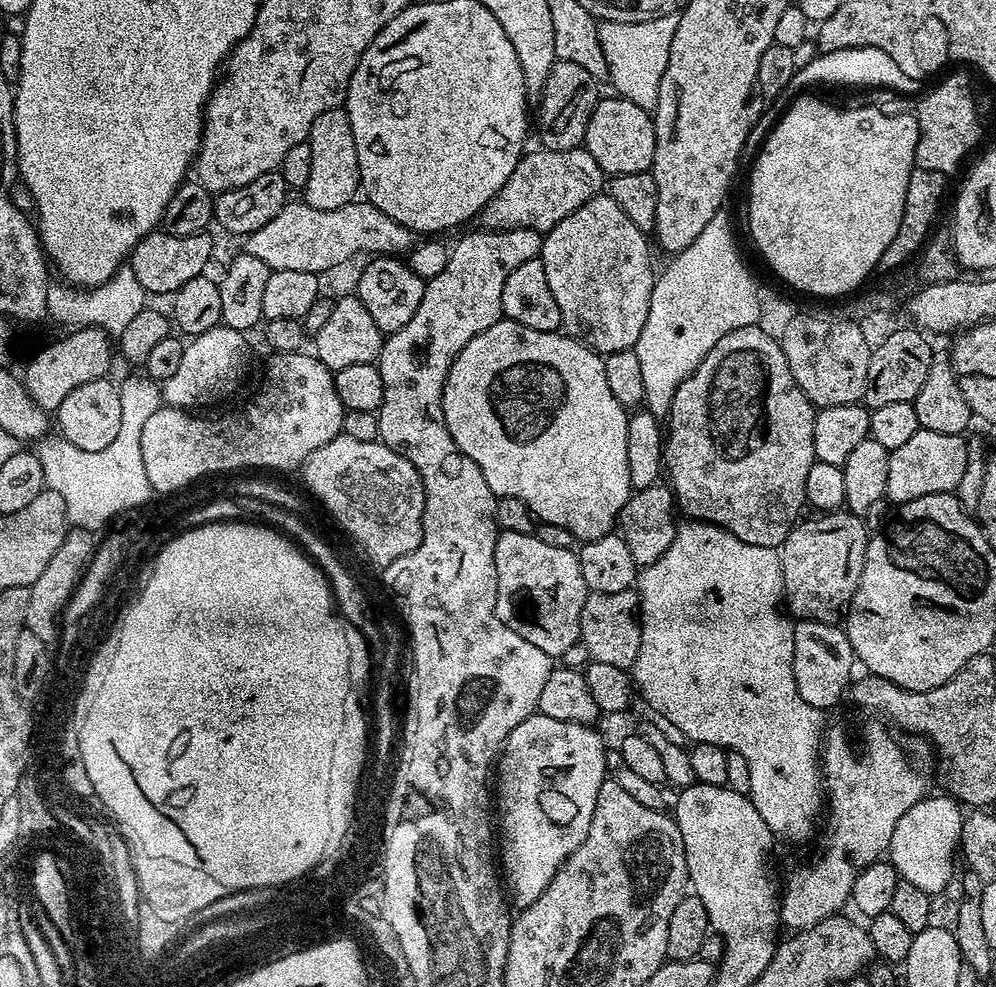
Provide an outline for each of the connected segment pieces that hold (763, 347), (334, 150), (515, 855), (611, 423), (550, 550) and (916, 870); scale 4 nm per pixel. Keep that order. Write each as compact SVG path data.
M756 324L730 330L702 358L692 375L676 387L666 417L666 480L679 511L693 520L716 524L734 534L734 538L750 542L750 546L779 549L801 519L800 511L806 508L806 477L817 461L814 454L817 411L810 398L802 394L798 382L794 382L790 362L786 362L786 354L775 335L763 332Z
M347 107L325 110L310 126L310 134L306 143L310 146L310 182L302 189L303 203L314 206L314 210L338 210L342 206L353 203L361 191L360 171L358 170L358 150L354 146L354 130L350 130L350 118Z
M534 715L526 718L526 722L522 722L518 726L514 726L514 730L510 730L510 734L506 738L503 748L500 749L498 757L498 776L500 772L500 800L498 796L498 828L504 831L504 860L502 856L502 868L508 871L508 880L506 876L506 884L516 891L516 900L520 906L533 904L542 894L542 890L546 890L546 886L550 886L550 882L554 878L554 874L564 864L564 860L574 850L578 850L578 846L586 838L586 834L590 830L590 822L594 818L594 806L598 798L598 790L604 784L606 779L606 767L604 755L606 744L602 737L596 733L595 727L587 724L571 724L570 722L558 722L554 718L546 718L542 715Z
M502 318L497 324L490 326L490 330L479 332L458 354L458 358L448 371L444 383L444 397L440 404L444 407L444 424L450 430L458 450L475 462L478 470L482 470L486 486L490 486L490 490L497 498L509 496L526 502L526 506L530 506L530 510L536 515L537 521L554 526L566 526L566 530L570 530L570 534L574 534L580 542L602 538L617 527L620 511L626 506L634 491L630 482L630 468L626 466L626 430L629 413L624 405L614 398L610 385L606 383L606 370L601 353L592 351L563 331L530 330L530 326L522 326L518 322Z
M501 531L496 537L494 546L494 566L498 578L498 590L496 591L496 616L514 634L526 638L526 642L538 646L549 658L563 657L569 646L580 639L580 619L582 618L582 606L588 597L588 587L582 578L582 566L580 557L573 549L557 550L555 546L549 546L542 542L535 534L514 534Z
M946 794L927 795L902 814L891 834L887 850L889 863L896 868L901 879L918 886L928 895L938 896L952 880L954 854L959 847L964 817L963 809L961 811L959 807L961 805Z

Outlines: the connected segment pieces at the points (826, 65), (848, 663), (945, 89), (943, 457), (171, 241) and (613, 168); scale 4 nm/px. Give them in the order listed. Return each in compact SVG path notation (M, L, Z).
M852 47L846 50L836 50L819 53L812 61L803 63L796 71L790 85L777 97L777 104L787 107L798 95L812 84L840 84L842 86L886 86L906 94L919 93L922 82L910 77L884 50L877 47Z
M800 620L793 625L794 634L794 680L798 686L799 696L805 699L810 706L821 712L834 707L845 697L847 688L853 679L852 670L856 667L855 652L850 646L848 633L839 625L820 623L817 620Z
M948 76L933 92L926 92L919 97L920 105L914 109L920 127L916 167L951 174L980 140L980 116L972 101L972 88L964 76Z
M920 428L904 446L890 452L886 496L896 506L908 504L930 494L955 493L962 474L966 474L968 440L963 435L934 434L934 430Z
M157 230L140 239L132 250L130 266L134 270L134 278L138 278L145 293L152 295L153 292L156 296L167 297L169 294L175 294L182 286L186 286L190 278L205 275L207 268L204 267L212 256L212 240L208 235L207 231L179 236Z
M618 95L609 97L609 100L608 97L601 98L592 111L583 147L587 148L594 162L598 162L598 166L609 177L649 171L656 149L656 121L653 113L642 106L634 106L634 102Z

